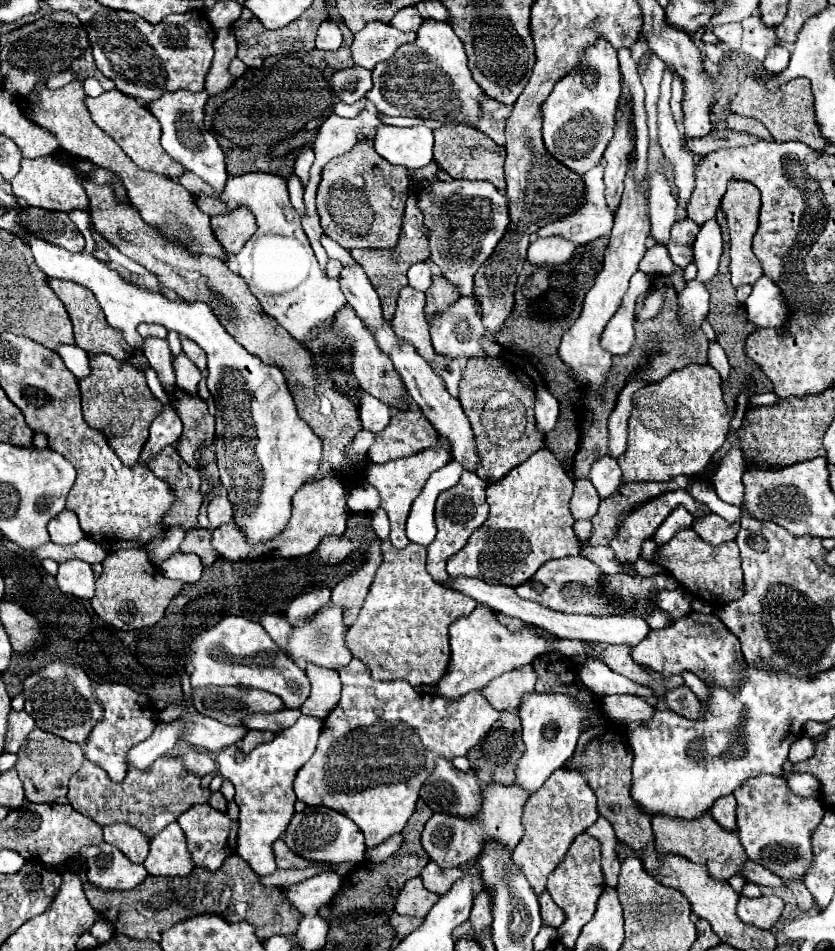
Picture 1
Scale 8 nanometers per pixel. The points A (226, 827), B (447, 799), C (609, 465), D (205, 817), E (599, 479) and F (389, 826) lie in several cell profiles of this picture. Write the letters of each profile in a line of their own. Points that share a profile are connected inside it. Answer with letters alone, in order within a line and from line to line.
A D
B
C E
F

